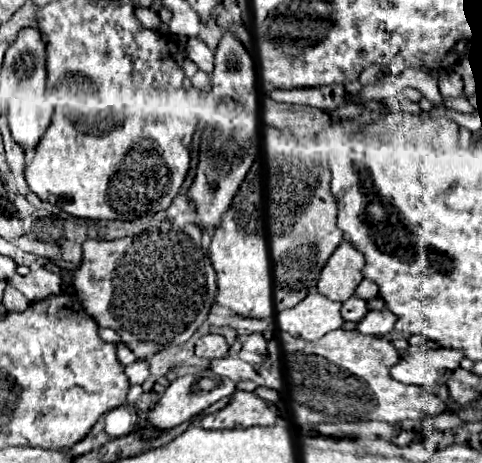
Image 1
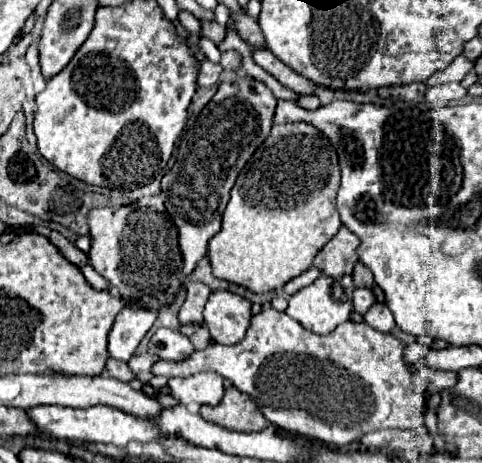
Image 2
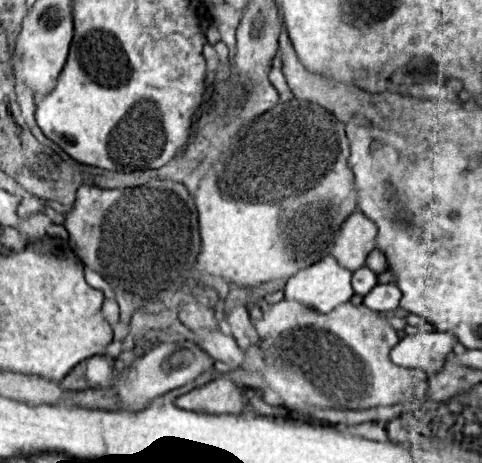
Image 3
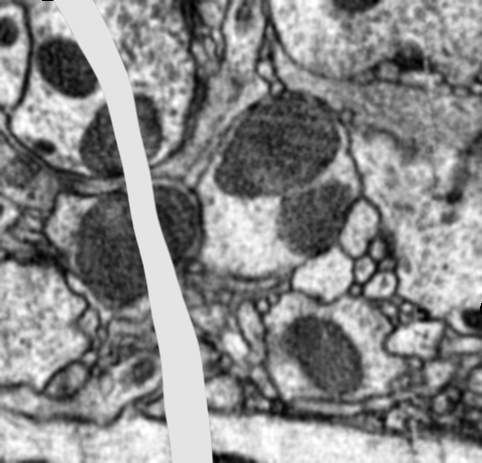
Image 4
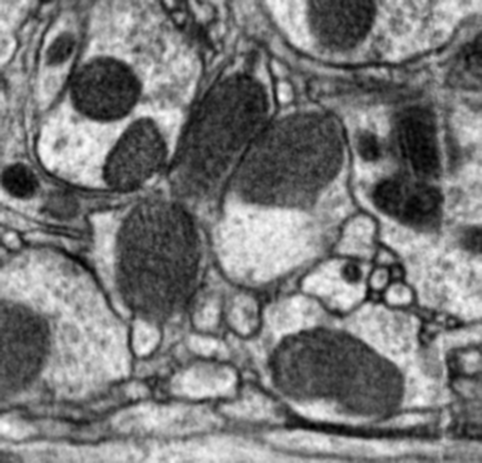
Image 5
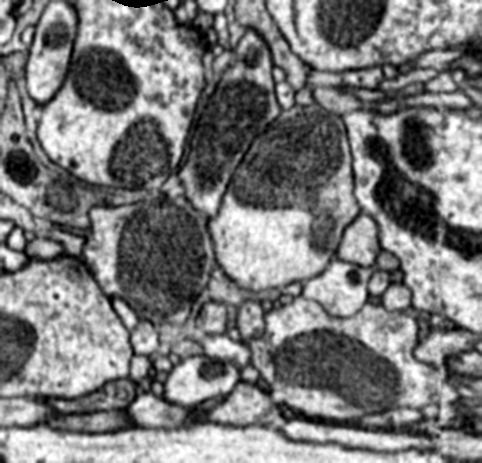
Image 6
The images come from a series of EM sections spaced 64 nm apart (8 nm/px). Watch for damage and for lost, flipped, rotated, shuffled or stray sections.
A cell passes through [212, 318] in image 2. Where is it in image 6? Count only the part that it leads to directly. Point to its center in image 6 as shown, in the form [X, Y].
[250, 320]

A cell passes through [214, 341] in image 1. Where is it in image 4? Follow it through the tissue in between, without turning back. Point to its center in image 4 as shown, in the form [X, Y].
[212, 318]

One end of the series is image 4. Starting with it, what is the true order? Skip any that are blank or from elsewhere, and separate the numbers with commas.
4, 3, 1, 6, 5, 2

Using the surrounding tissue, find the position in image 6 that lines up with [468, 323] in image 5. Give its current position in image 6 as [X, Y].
[465, 324]

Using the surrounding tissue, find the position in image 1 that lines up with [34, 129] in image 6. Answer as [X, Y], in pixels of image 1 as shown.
[21, 169]

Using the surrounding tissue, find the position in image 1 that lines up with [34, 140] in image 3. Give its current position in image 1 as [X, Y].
[29, 205]

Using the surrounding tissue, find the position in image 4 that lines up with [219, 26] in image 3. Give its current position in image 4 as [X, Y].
[205, 22]

